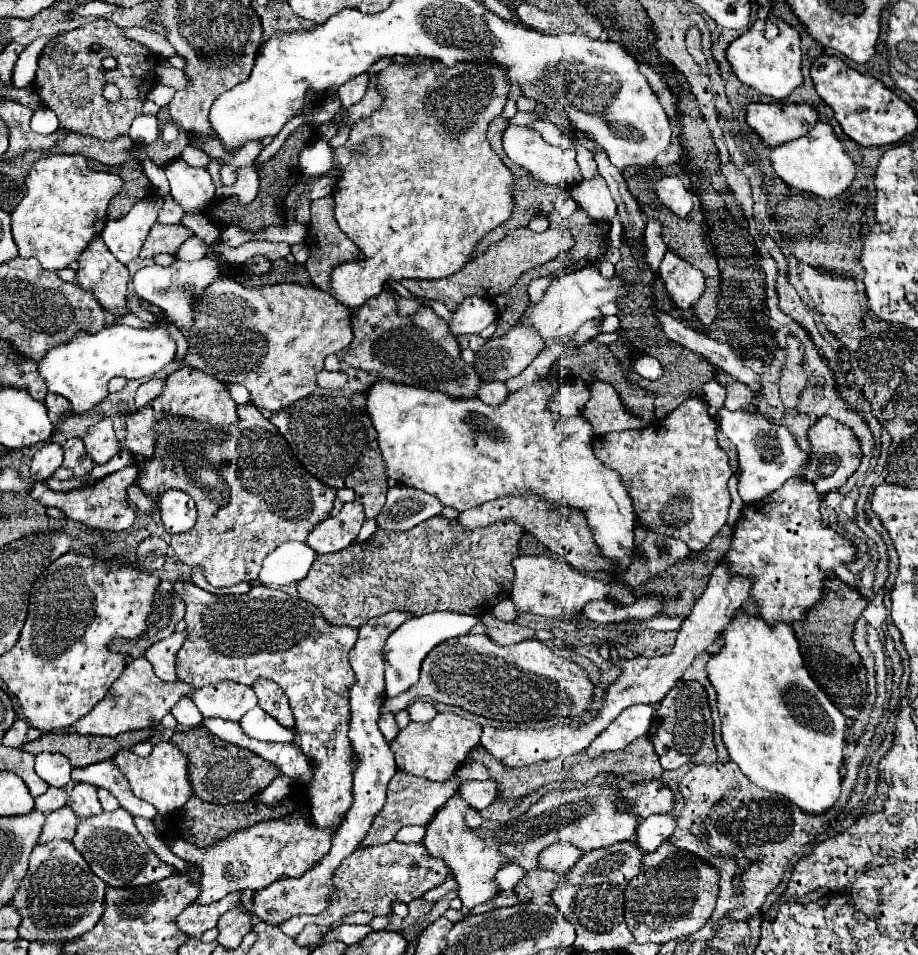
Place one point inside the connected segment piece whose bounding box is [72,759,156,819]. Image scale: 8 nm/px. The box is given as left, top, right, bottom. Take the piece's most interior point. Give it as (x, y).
(105, 775)

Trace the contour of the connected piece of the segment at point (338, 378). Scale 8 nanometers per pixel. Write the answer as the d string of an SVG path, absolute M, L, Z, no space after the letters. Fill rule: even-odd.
M320 371L318 373L318 385L324 389L340 389L346 383L346 375L342 371L330 373L330 371Z

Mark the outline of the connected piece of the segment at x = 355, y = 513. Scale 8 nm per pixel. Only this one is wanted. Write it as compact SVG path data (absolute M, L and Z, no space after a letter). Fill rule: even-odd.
M356 501L344 503L342 511L336 517L328 517L326 521L314 527L306 543L320 555L336 553L356 541L362 523L364 523L364 507Z

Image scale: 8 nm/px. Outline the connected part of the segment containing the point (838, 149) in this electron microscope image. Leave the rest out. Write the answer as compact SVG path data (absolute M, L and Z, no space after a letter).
M816 123L816 127L808 135L774 147L770 153L770 161L778 177L784 179L790 187L806 193L814 193L824 199L834 199L846 193L858 173L856 163L844 151L842 141L836 137L832 125L828 123Z

